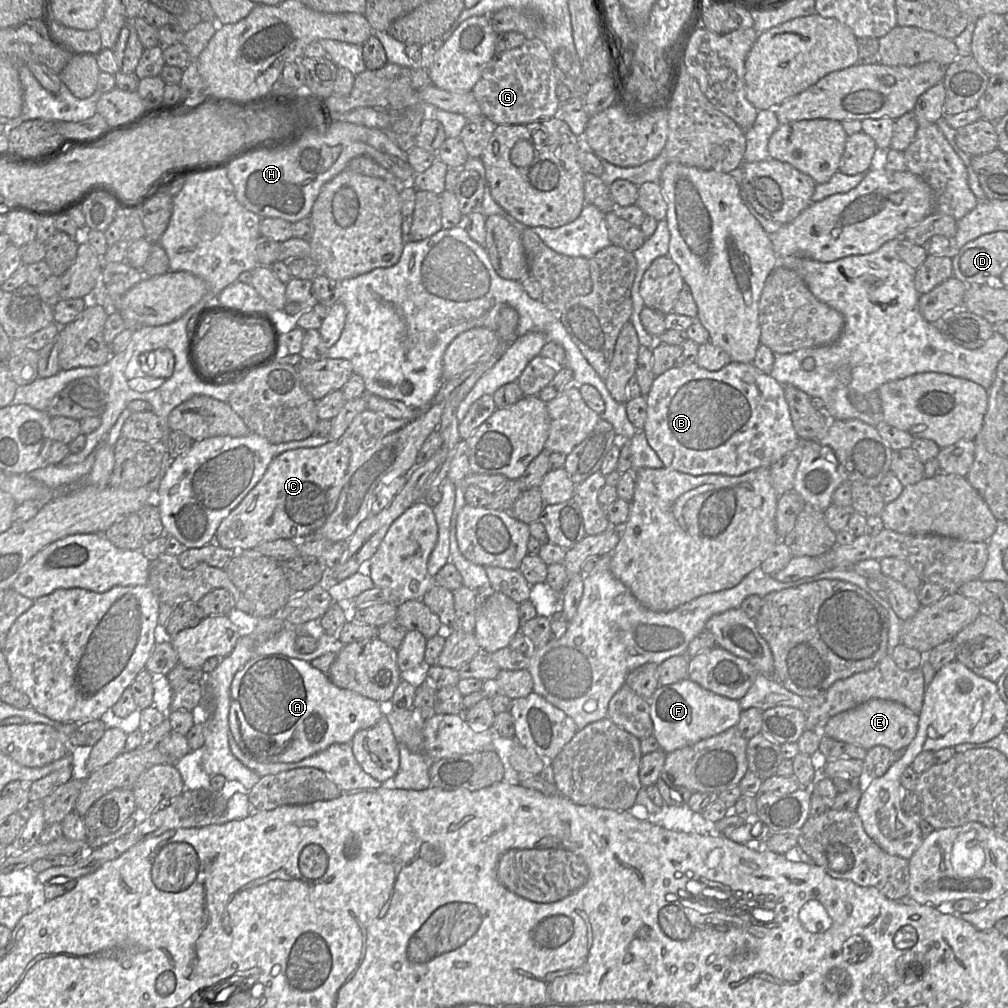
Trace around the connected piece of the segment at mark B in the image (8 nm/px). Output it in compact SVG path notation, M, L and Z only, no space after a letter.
M731 362L717 371L691 363L671 368L655 377L645 396L647 417L643 427L650 446L665 468L700 476L736 476L760 467L770 467L790 452L798 452L801 439L792 423L784 386L753 363Z

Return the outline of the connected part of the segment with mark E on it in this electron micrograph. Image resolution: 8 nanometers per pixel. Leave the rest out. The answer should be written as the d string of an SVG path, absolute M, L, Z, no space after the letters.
M870 699L830 718L824 726L826 736L868 750L882 745L893 752L904 752L918 730L919 716L908 707L891 700Z

